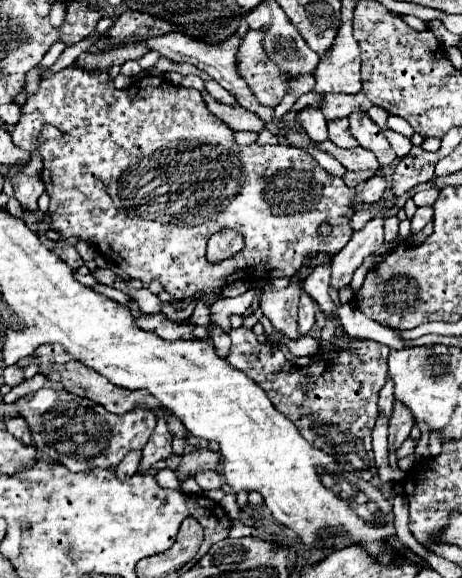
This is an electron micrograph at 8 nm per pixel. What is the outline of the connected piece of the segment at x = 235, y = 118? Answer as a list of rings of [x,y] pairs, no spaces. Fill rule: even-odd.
[[[203,91],[203,99],[205,99],[209,111],[213,115],[217,115],[223,123],[227,123],[233,131],[255,131],[255,133],[259,133],[263,129],[261,119],[257,119],[257,115],[253,115],[251,111],[245,111],[241,105],[235,105],[235,107],[221,105],[207,91]]]

